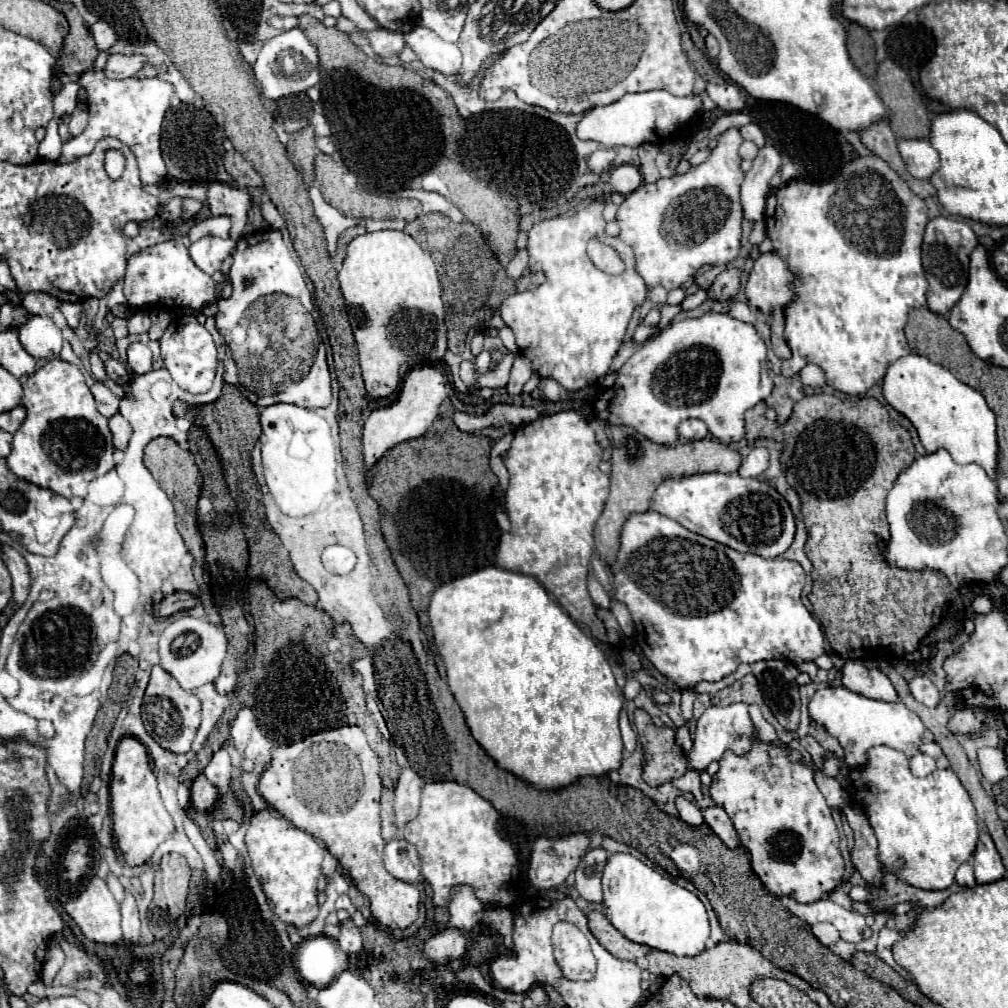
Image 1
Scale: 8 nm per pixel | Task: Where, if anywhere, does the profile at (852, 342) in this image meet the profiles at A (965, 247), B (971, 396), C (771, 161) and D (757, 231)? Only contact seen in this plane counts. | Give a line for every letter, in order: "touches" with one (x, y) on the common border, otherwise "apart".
A: touches (921, 260)
B: touches (893, 361)
C: touches (765, 203)
D: touches (765, 227)

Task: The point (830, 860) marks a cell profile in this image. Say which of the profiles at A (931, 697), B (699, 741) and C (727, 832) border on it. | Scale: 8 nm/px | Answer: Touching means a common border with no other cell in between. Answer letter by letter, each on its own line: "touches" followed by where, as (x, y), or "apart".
A: apart
B: touches (738, 754)
C: touches (732, 822)

